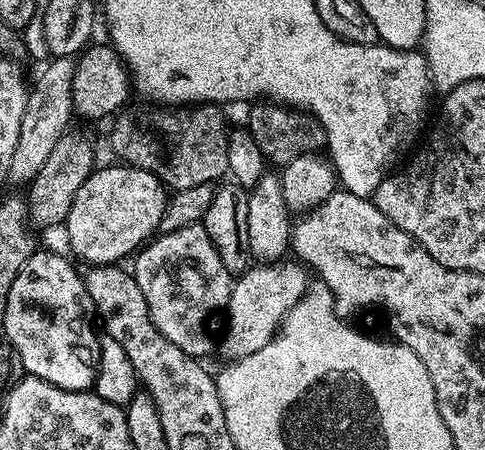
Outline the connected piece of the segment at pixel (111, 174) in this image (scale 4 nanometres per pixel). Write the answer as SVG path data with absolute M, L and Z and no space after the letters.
M124 163L101 166L78 189L64 222L73 251L89 266L111 266L147 244L160 228L168 193L148 170Z

